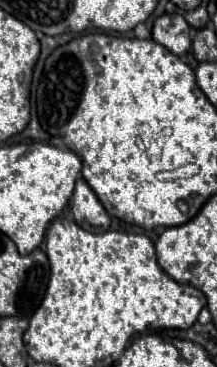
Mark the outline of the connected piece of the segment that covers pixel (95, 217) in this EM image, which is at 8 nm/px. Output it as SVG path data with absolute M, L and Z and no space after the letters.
M80 177L76 181L76 189L72 195L72 215L80 227L86 229L108 229L110 217L102 203L98 201L96 193L88 187L88 183Z

